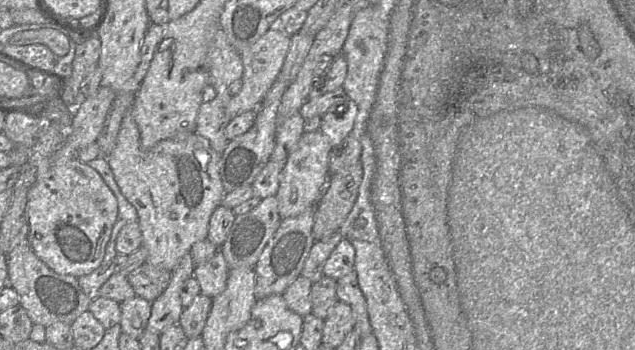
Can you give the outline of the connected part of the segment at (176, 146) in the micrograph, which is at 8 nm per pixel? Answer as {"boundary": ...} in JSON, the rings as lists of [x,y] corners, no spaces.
{"boundary":[[[132,107],[126,112],[115,147],[106,159],[121,192],[137,210],[142,246],[148,251],[146,262],[172,272],[196,242],[208,238],[211,215],[222,204],[225,195],[220,177],[221,158],[222,156],[211,148],[209,141],[196,132],[185,139],[162,140],[150,150],[144,150],[141,147],[140,132],[132,114]]]}

